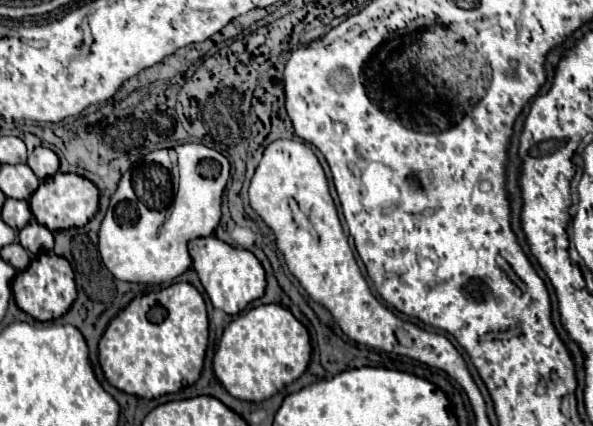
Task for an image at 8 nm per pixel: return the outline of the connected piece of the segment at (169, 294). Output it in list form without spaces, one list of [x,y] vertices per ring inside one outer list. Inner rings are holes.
[[[186,282],[173,283],[172,286],[168,286],[160,290],[160,292],[152,292],[152,294],[144,294],[140,298],[134,298],[110,324],[108,324],[108,330],[104,332],[104,338],[100,340],[100,366],[102,366],[102,372],[106,376],[106,380],[116,386],[118,390],[126,392],[126,394],[132,394],[132,396],[138,396],[138,398],[158,398],[162,394],[174,394],[190,384],[194,384],[198,378],[200,378],[200,372],[202,372],[202,364],[204,364],[204,354],[206,354],[206,344],[208,344],[208,316],[206,316],[206,304],[204,304],[204,298],[202,294],[192,286],[192,284]]]

